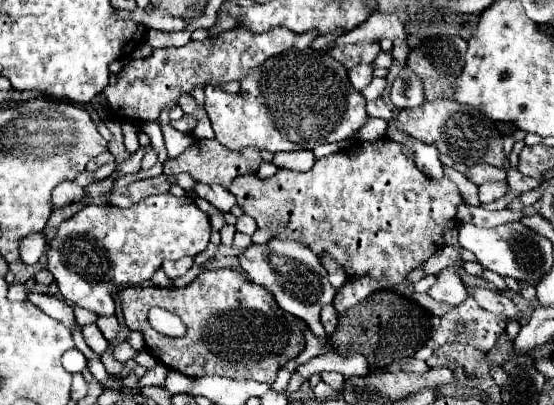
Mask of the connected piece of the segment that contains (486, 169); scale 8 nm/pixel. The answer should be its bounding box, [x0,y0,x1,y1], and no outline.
[466,164,506,186]

